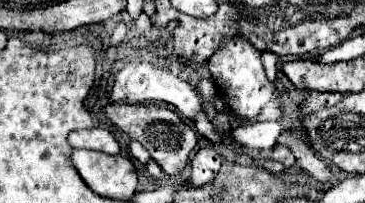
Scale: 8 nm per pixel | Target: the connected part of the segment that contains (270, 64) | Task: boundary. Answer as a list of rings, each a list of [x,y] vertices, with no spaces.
[[[265,53],[265,71],[267,71],[267,79],[271,83],[275,83],[275,75],[277,75],[277,55],[273,53]]]

